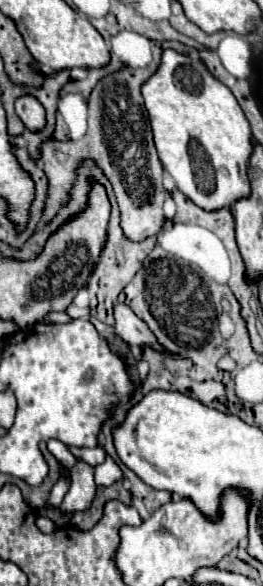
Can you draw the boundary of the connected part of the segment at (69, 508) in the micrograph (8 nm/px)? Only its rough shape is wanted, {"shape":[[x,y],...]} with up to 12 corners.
{"shape":[[75,466],[61,514],[85,512],[95,496],[93,468]]}

